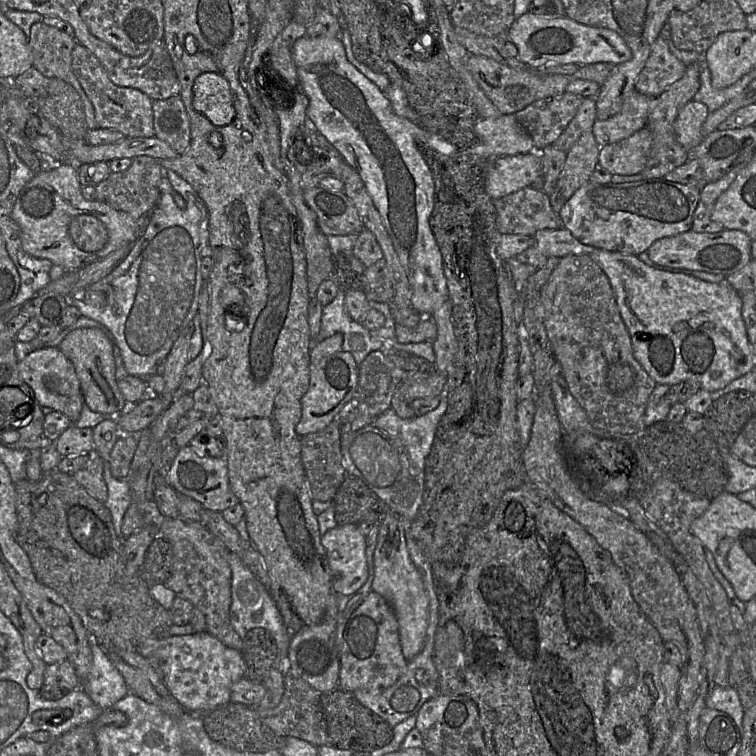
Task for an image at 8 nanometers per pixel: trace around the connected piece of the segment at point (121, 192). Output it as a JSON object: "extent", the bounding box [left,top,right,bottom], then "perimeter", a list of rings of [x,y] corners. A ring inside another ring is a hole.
{"extent":[95,156,165,221],"perimeter":[[[149,156],[133,158],[127,170],[123,172],[111,172],[95,186],[96,200],[129,214],[137,221],[145,221],[158,203],[160,183],[164,176],[165,171],[159,160]]]}

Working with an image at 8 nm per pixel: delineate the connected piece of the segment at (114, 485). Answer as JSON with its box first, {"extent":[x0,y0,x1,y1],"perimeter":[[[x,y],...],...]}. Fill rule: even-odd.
{"extent":[103,462,133,535],"perimeter":[[[108,462],[105,464],[103,476],[108,489],[108,497],[104,505],[111,513],[115,532],[121,535],[124,515],[133,503],[130,484],[128,480],[120,480],[113,476]]]}

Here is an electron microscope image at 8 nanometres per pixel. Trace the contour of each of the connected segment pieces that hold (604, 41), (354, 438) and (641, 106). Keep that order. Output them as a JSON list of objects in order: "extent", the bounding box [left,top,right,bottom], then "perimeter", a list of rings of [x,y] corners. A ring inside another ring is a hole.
[{"extent":[507,12,632,68],"perimeter":[[[527,12],[515,19],[507,34],[518,49],[518,58],[532,68],[542,68],[546,64],[618,65],[632,57],[628,45],[615,31],[584,25],[567,16],[547,17]]]},{"extent":[341,396,448,522],"perimeter":[[[445,396],[440,398],[438,407],[423,416],[402,419],[389,408],[363,428],[341,434],[341,464],[346,474],[359,478],[407,522],[416,517],[423,501],[425,461],[448,406]]]},{"extent":[592,90,655,147],"perimeter":[[[633,90],[624,99],[617,114],[606,120],[597,119],[592,133],[598,145],[601,147],[620,141],[645,127],[655,98]]]}]

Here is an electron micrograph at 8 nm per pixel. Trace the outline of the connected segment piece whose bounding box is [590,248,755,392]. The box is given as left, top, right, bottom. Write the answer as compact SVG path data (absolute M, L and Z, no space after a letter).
M596 248L590 253L591 258L597 262L606 276L609 279L611 287L615 293L616 304L620 312L620 316L627 328L631 339L631 345L633 355L635 359L640 363L647 374L657 384L667 384L672 386L685 380L696 381L700 389L704 389L709 392L720 390L727 386L733 380L743 376L751 370L754 370L755 360L751 350L751 345L747 336L746 327L741 315L742 312L742 300L740 294L734 290L726 279L718 283L712 283L703 281L691 275L683 273L674 273L664 271L651 266L646 265L636 255L624 254L618 251L609 251L605 249Z

